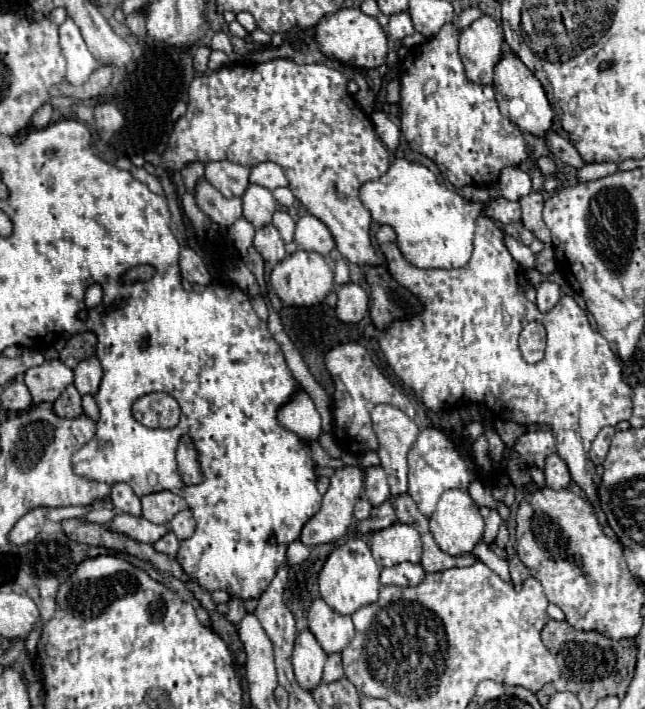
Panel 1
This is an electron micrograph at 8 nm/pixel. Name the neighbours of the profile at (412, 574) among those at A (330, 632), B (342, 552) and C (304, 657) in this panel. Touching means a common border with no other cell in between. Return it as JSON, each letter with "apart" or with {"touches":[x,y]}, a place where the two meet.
{"A":"apart","B":{"touches":[379,577]},"C":"apart"}

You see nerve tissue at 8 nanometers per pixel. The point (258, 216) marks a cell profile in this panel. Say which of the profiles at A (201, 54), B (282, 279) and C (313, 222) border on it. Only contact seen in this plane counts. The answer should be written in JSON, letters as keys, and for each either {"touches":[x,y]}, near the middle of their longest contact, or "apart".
{"A":"apart","B":"apart","C":"apart"}

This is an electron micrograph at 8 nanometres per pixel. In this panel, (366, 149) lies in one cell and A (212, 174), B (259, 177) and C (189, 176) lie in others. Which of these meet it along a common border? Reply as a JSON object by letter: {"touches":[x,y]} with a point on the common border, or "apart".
{"A":{"touches":[230,161]},"B":{"touches":[275,164]},"C":{"touches":[192,162]}}

